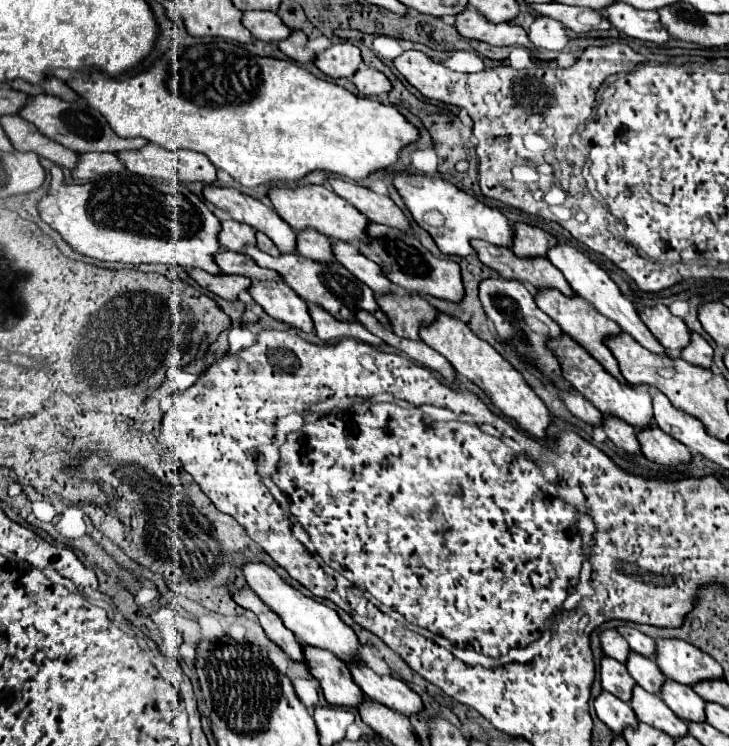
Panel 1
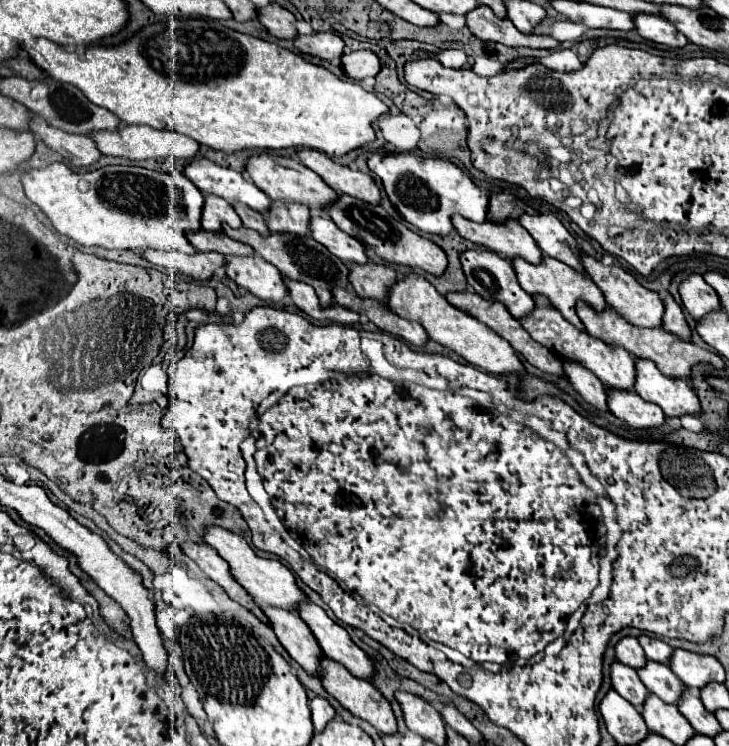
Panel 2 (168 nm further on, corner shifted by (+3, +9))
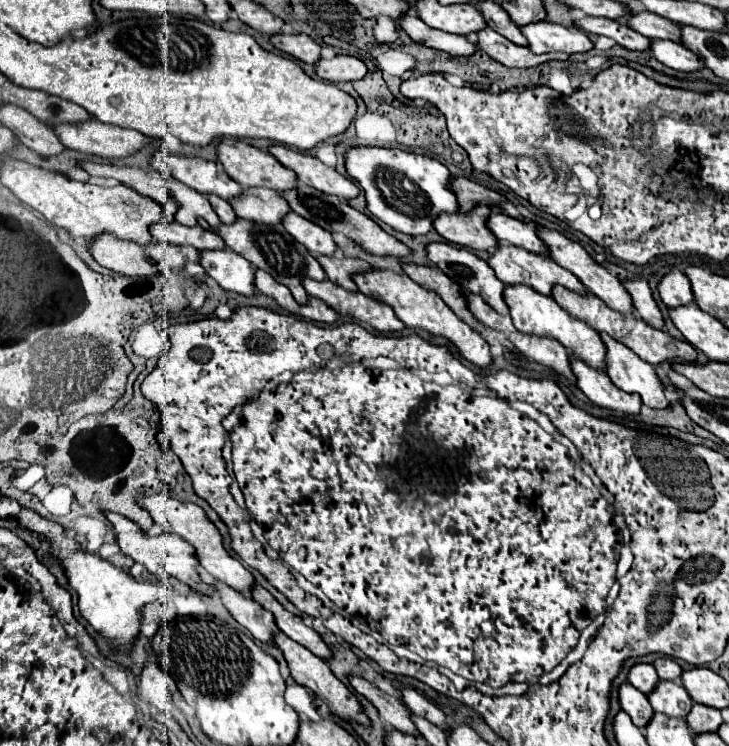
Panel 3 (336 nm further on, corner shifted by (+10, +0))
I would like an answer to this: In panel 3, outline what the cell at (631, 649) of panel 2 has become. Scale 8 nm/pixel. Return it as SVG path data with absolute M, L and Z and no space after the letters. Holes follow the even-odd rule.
M640 662L640 664L634 664L634 666L630 668L630 672L628 672L628 682L630 682L632 686L636 686L640 692L648 694L648 692L652 690L654 682L658 682L658 674L656 674L656 670L654 670L652 664Z

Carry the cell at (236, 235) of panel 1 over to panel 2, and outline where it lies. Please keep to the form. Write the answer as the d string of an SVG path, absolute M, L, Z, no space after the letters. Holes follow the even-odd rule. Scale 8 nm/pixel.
M207 193L201 213L201 227L205 231L219 231L223 223L227 223L229 227L241 227L241 219L235 209L225 199Z

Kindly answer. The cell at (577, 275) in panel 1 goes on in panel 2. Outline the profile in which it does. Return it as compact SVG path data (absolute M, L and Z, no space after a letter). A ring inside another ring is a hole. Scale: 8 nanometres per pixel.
M525 213L517 221L533 235L539 249L545 255L555 257L583 273L583 265L579 259L581 249L577 247L577 241L573 239L573 235L561 225L561 221L555 215L551 213L549 215L527 215Z

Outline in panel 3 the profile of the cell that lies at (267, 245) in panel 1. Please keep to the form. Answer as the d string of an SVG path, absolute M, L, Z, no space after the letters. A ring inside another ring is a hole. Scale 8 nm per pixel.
M208 196L208 200L210 200L214 212L220 216L220 220L222 220L224 224L232 224L232 222L236 222L236 220L234 220L236 214L234 214L234 208L230 206L230 202L226 202L226 200L218 198L218 196Z

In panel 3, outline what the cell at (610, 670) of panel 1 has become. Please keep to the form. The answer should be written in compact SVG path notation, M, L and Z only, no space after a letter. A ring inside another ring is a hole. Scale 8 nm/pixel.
M624 682L618 688L618 702L622 706L622 710L632 718L632 722L638 728L644 728L648 724L648 718L654 714L646 694L642 694L640 690L636 690L634 686L630 686L628 682Z

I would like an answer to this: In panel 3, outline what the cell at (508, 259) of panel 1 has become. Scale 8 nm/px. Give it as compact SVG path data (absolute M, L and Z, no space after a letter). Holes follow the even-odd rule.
M478 206L474 214L440 214L434 222L436 232L446 238L450 244L470 248L470 250L488 250L498 248L500 242L494 238L486 220L490 216L488 206Z

